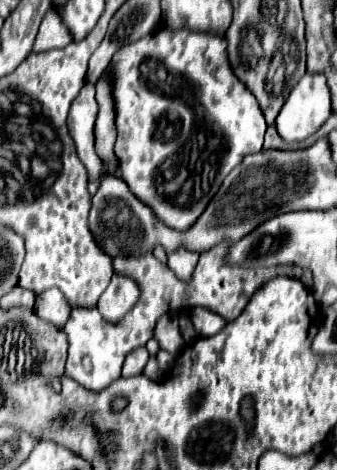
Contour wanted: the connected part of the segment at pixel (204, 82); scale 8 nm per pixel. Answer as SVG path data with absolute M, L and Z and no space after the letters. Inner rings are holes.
M161 24L145 38L121 48L119 52L115 52L113 62L107 68L107 78L111 80L111 96L113 96L113 104L115 104L115 128L117 128L117 140L115 140L115 156L119 160L119 168L123 172L123 180L127 182L129 190L147 206L151 206L151 210L157 214L157 218L167 226L173 228L177 232L185 232L189 230L197 218L203 214L203 210L207 208L209 200L217 194L221 182L225 180L225 176L247 156L253 152L259 152L263 146L263 134L265 134L265 118L263 112L255 100L255 96L251 94L251 90L233 74L231 66L229 66L229 58L227 58L227 40L225 36L217 36L217 34L209 34L209 32L191 32L187 28L179 28L179 30L171 30L171 28L161 28ZM175 154L175 170L161 170L161 166L165 164L167 158L171 158Z

